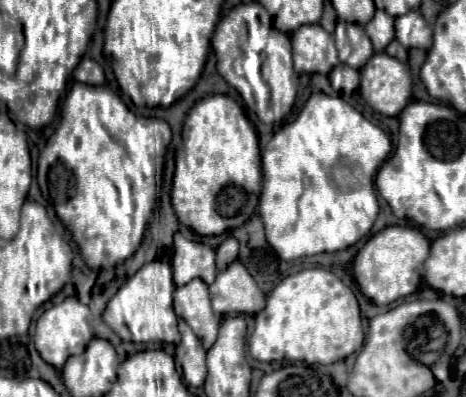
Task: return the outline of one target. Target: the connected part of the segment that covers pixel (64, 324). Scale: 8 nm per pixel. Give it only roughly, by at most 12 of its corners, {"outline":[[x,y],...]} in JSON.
{"outline":[[75,296],[37,320],[35,348],[55,368],[91,338],[89,308]]}

